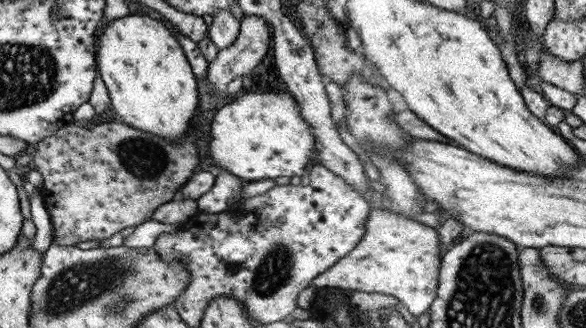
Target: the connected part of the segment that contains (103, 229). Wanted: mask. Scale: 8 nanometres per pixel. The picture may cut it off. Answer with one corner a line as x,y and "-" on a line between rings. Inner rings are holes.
72,122
56,129
54,134
39,140
30,148
31,161
42,176
41,197
50,215
53,238
57,245
76,245
84,240
104,240
125,226
136,226
151,218
161,204
172,200
196,166
196,132
190,131
187,139
167,143
153,134
132,128
124,122
90,123
84,127

